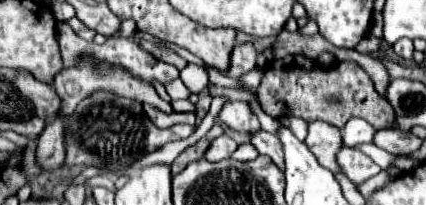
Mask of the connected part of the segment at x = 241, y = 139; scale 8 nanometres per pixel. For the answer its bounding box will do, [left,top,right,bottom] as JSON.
[215,117,250,145]

